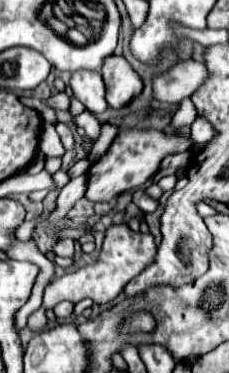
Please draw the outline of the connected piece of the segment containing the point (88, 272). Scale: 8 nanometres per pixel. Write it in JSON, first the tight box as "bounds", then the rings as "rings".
{"bounds":[27,225,155,331],"rings":[[[111,225],[105,231],[105,239],[103,239],[103,247],[99,251],[99,257],[95,259],[95,263],[89,263],[85,267],[79,267],[75,271],[67,271],[61,277],[55,277],[43,291],[43,305],[29,315],[27,319],[27,327],[31,331],[45,331],[47,329],[47,317],[45,311],[49,307],[55,307],[59,301],[71,301],[71,303],[79,303],[81,299],[89,297],[95,303],[111,303],[121,291],[123,287],[135,279],[145,267],[149,267],[155,259],[155,239],[151,233],[135,233],[131,231],[127,225]]]}

